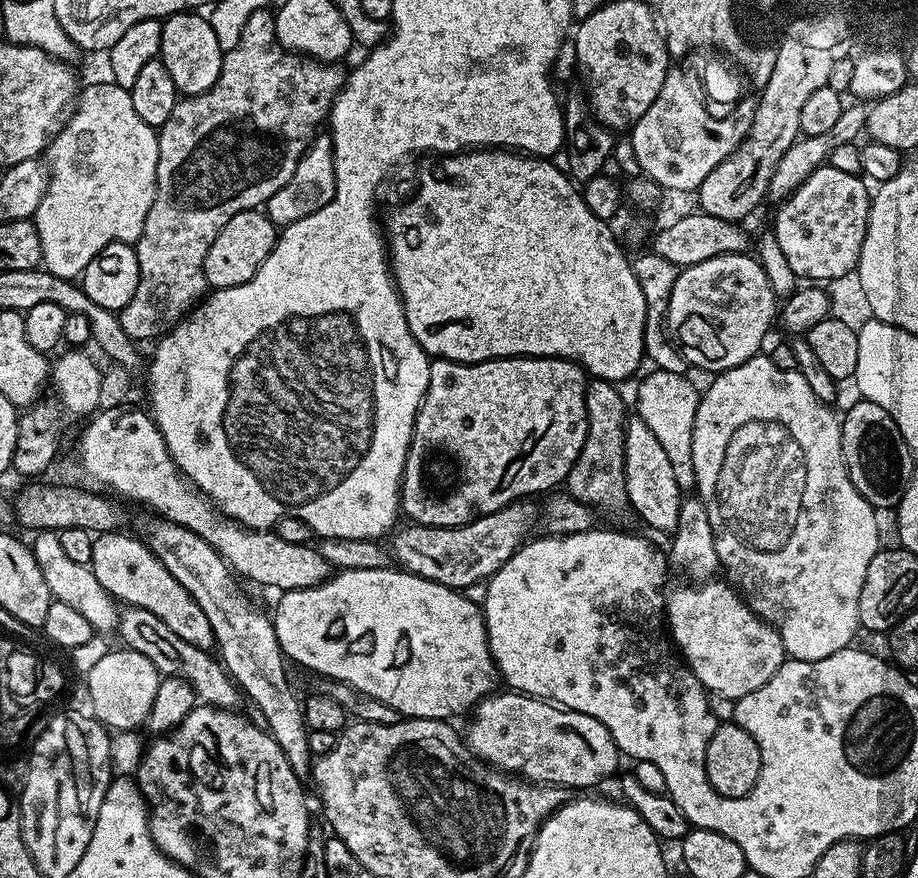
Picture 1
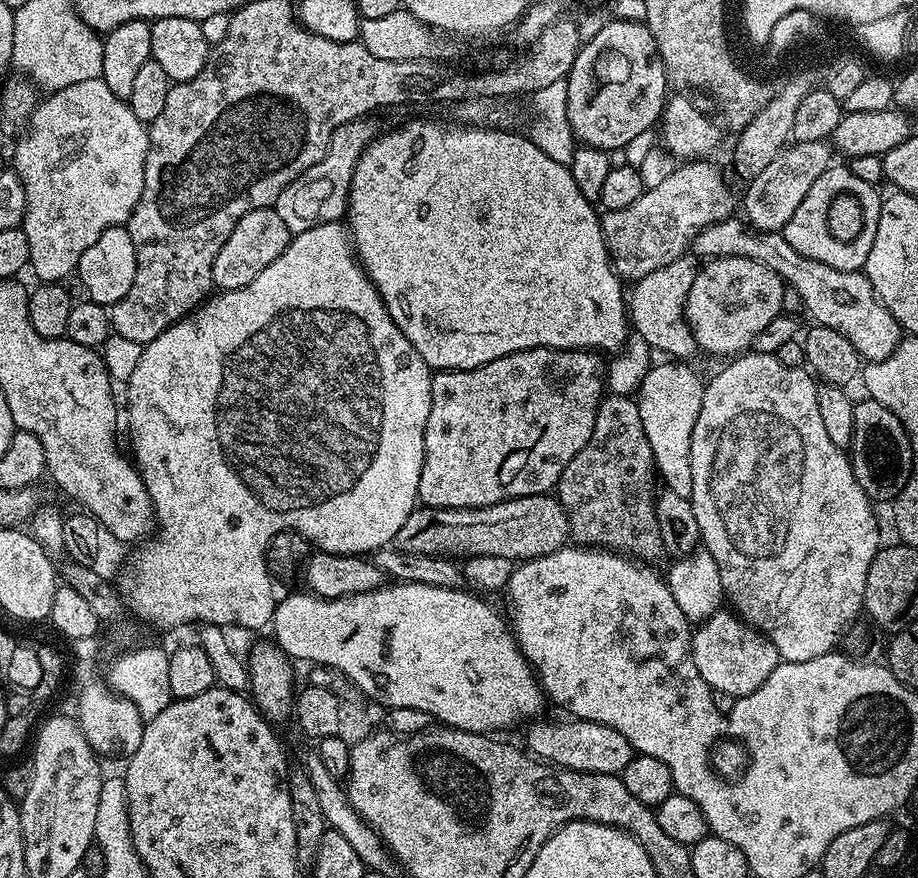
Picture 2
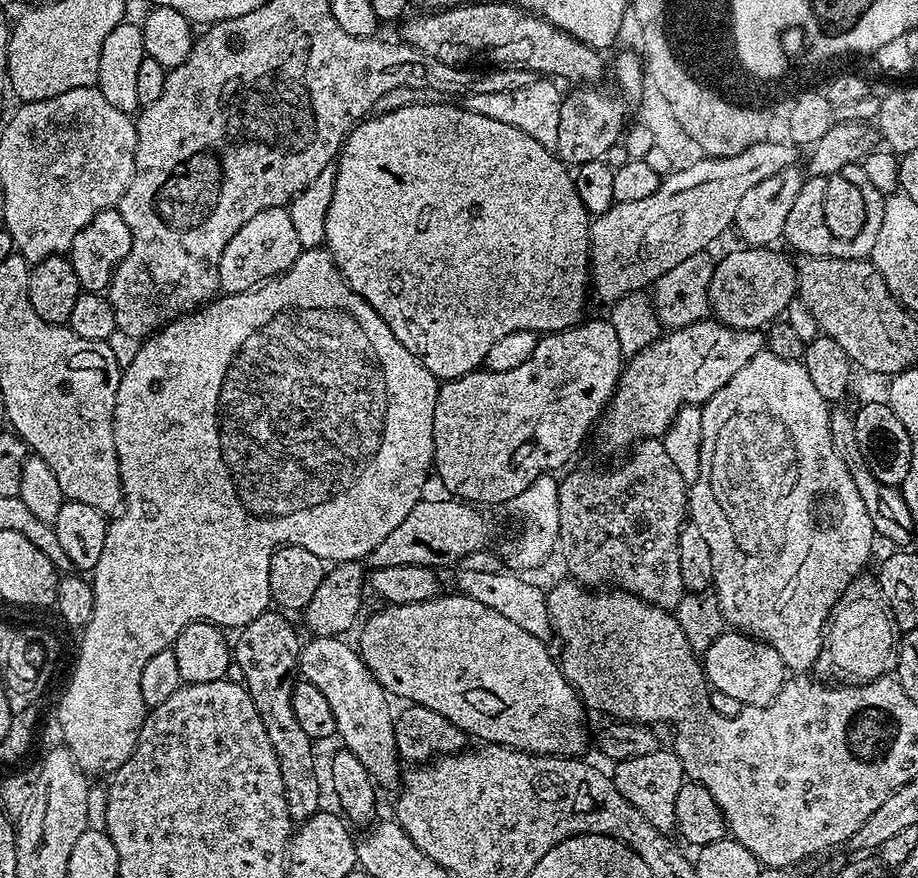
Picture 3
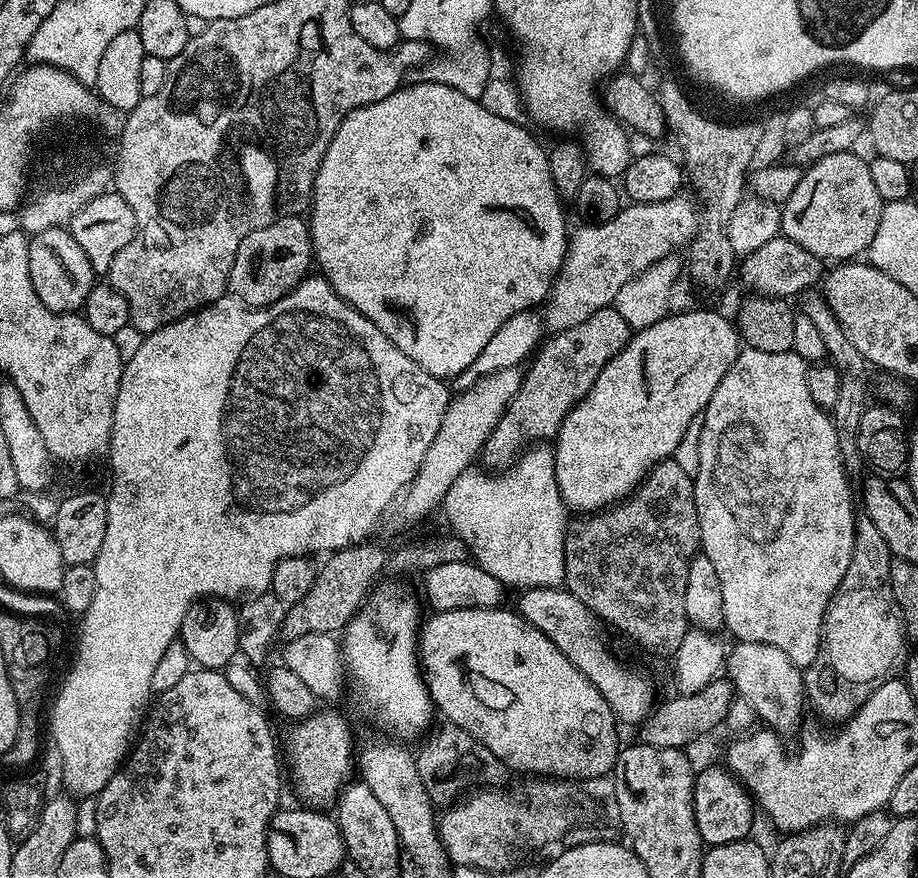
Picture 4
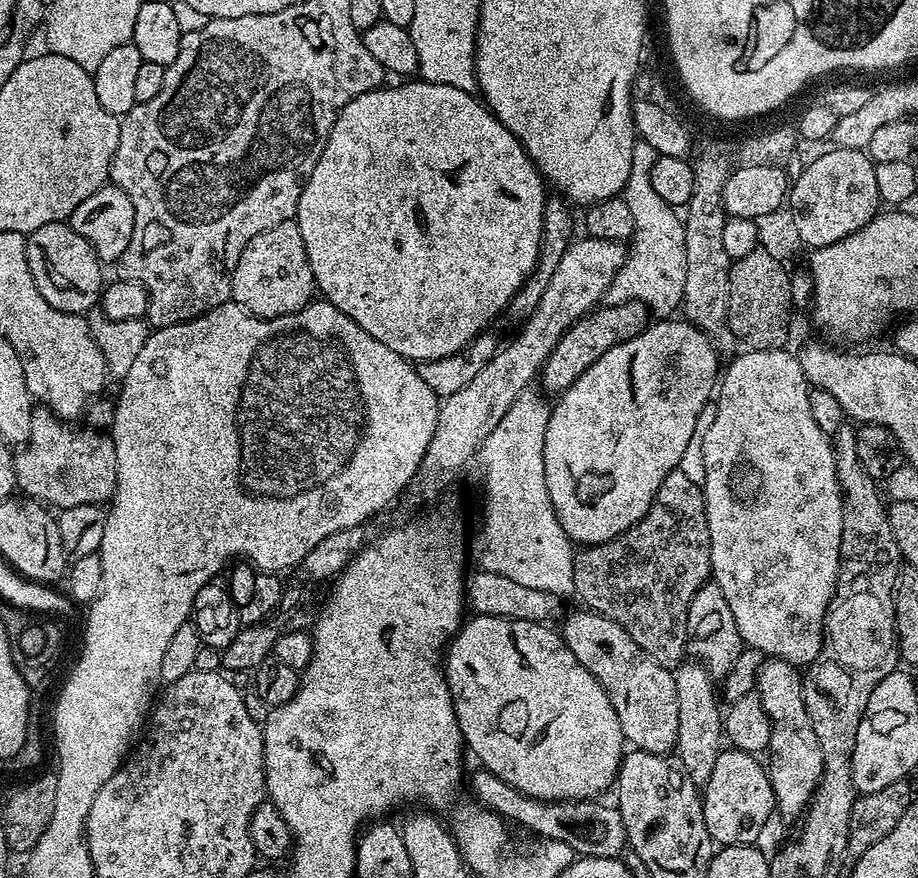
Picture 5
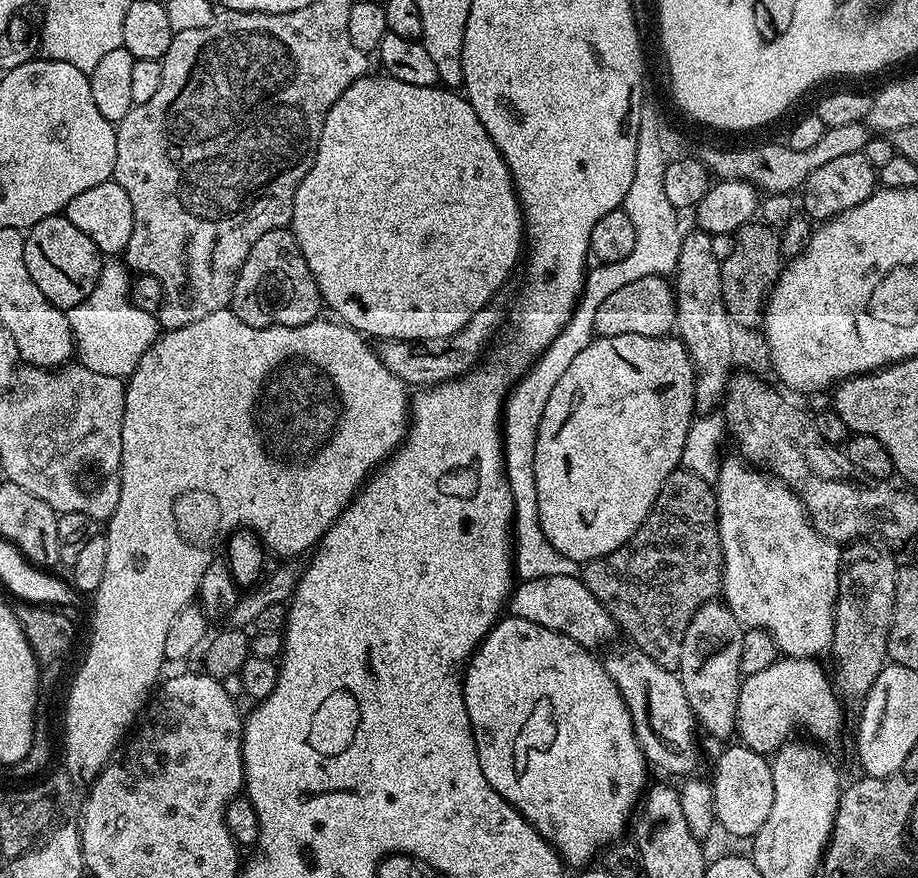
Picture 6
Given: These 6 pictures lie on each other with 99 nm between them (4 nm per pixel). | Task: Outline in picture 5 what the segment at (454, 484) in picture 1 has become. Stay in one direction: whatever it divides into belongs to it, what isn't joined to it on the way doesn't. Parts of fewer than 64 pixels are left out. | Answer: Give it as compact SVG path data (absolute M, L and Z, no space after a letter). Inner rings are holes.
M632 300L625 304L604 304L592 308L587 315L569 326L545 361L538 376L539 383L544 383L543 391L553 394L564 392L586 369L594 366L594 362L598 362L598 358L602 358L606 350L622 342L630 342L630 338L642 334L649 323L648 309L643 304L635 304Z

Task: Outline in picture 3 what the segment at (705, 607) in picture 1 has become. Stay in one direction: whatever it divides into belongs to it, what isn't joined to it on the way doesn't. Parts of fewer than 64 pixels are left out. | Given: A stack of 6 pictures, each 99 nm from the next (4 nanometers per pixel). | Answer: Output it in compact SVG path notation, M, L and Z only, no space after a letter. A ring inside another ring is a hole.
M725 630L702 654L704 674L707 683L715 691L731 694L745 706L766 706L778 698L778 690L782 690L786 679L786 669L782 658L778 658L778 650L760 640L753 640L739 630Z

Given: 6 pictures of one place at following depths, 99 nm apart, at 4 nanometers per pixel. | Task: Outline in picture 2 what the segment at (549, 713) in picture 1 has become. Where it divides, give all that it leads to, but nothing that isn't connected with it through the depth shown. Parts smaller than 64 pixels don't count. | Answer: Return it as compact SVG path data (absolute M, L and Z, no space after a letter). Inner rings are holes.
M575 718L556 721L544 719L537 719L527 725L526 748L537 760L554 764L557 768L569 768L575 772L611 776L623 773L624 767L632 760L634 753L630 742L626 742L626 738L622 738L622 734L610 726L602 726L593 720Z

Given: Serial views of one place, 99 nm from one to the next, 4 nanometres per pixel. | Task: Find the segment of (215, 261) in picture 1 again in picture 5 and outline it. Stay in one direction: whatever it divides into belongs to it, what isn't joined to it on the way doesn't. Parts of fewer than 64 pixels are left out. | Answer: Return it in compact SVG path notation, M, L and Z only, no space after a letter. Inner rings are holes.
M295 219L270 226L270 230L262 230L258 238L250 238L246 250L242 250L242 258L238 258L238 266L234 266L232 300L251 316L269 320L300 312L312 303L316 291L316 279L310 270L310 258L306 258L302 230L298 230Z

